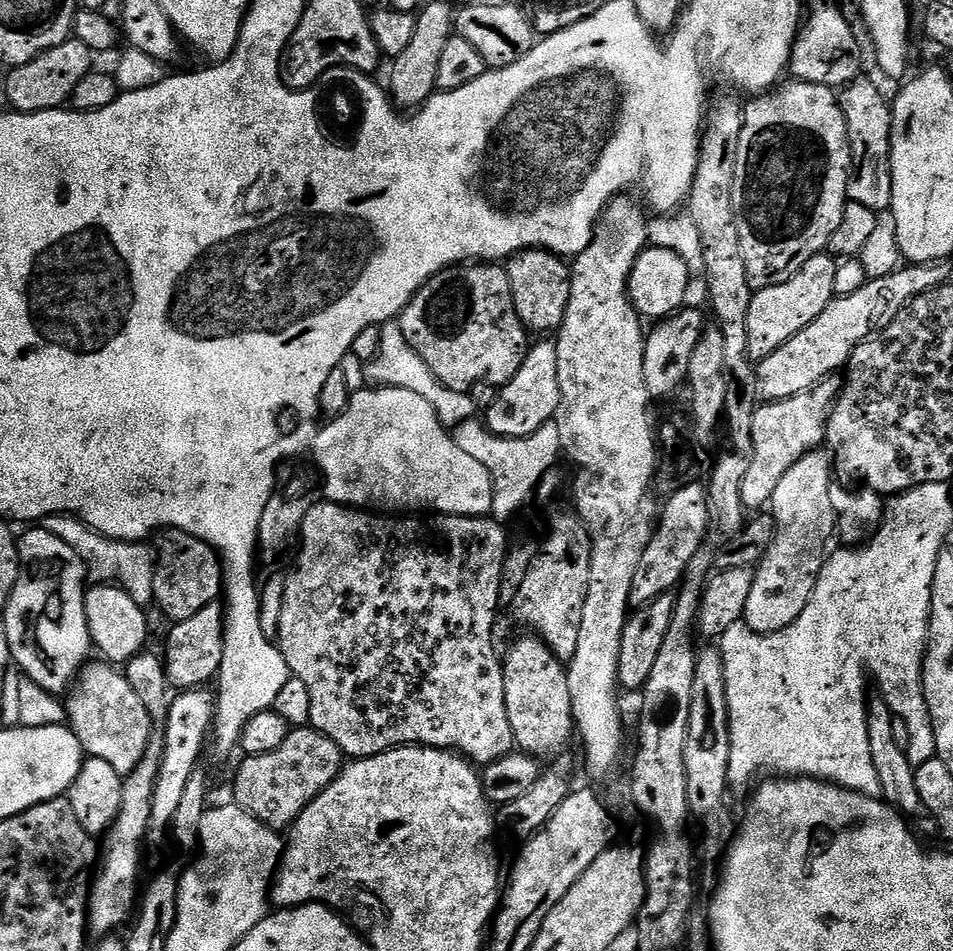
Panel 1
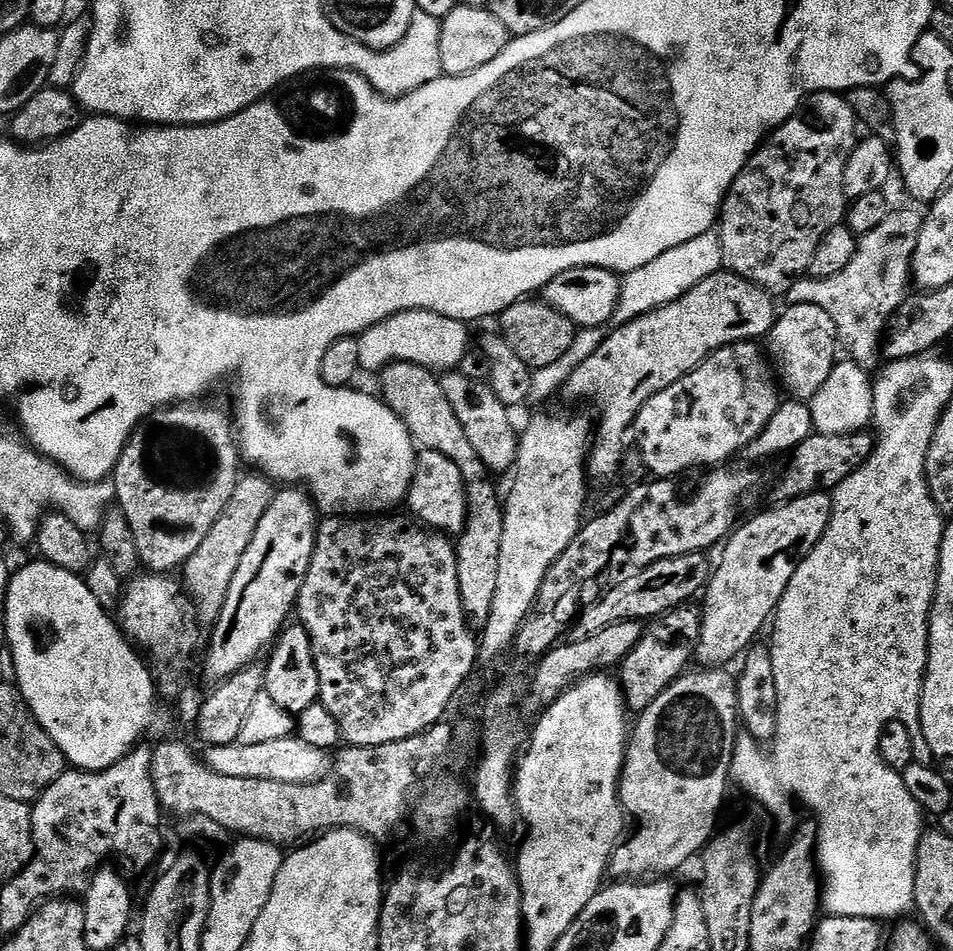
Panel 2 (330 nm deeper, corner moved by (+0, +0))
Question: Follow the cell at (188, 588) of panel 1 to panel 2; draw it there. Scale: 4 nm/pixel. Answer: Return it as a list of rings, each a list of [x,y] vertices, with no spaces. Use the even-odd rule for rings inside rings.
[[[185,402],[153,412],[140,424],[116,463],[118,507],[130,521],[140,563],[149,573],[172,574],[202,546],[242,475],[234,420],[208,402]]]

